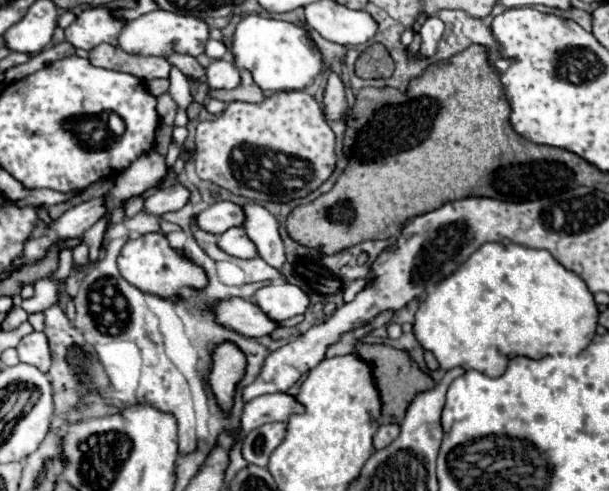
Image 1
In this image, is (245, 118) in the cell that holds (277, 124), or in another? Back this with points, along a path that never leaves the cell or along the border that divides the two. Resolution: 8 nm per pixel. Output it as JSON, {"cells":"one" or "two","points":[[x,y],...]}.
{"cells":"one","points":[[261,124]]}

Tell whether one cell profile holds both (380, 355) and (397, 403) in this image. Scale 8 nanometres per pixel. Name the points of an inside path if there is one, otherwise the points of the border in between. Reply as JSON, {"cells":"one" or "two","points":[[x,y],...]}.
{"cells":"one","points":[[392,379]]}

